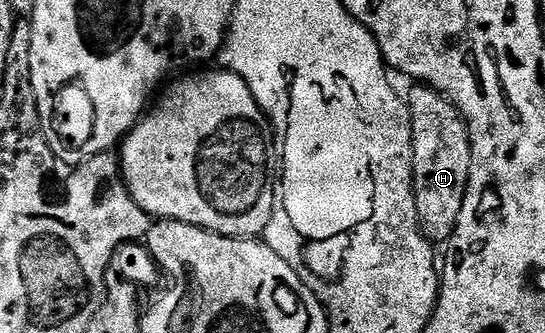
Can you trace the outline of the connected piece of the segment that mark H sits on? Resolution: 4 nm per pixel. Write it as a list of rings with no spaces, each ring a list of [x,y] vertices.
[[[423,83],[411,87],[413,89],[406,93],[406,104],[412,124],[412,186],[416,218],[427,241],[447,243],[462,211],[472,166],[468,126],[444,94]]]

